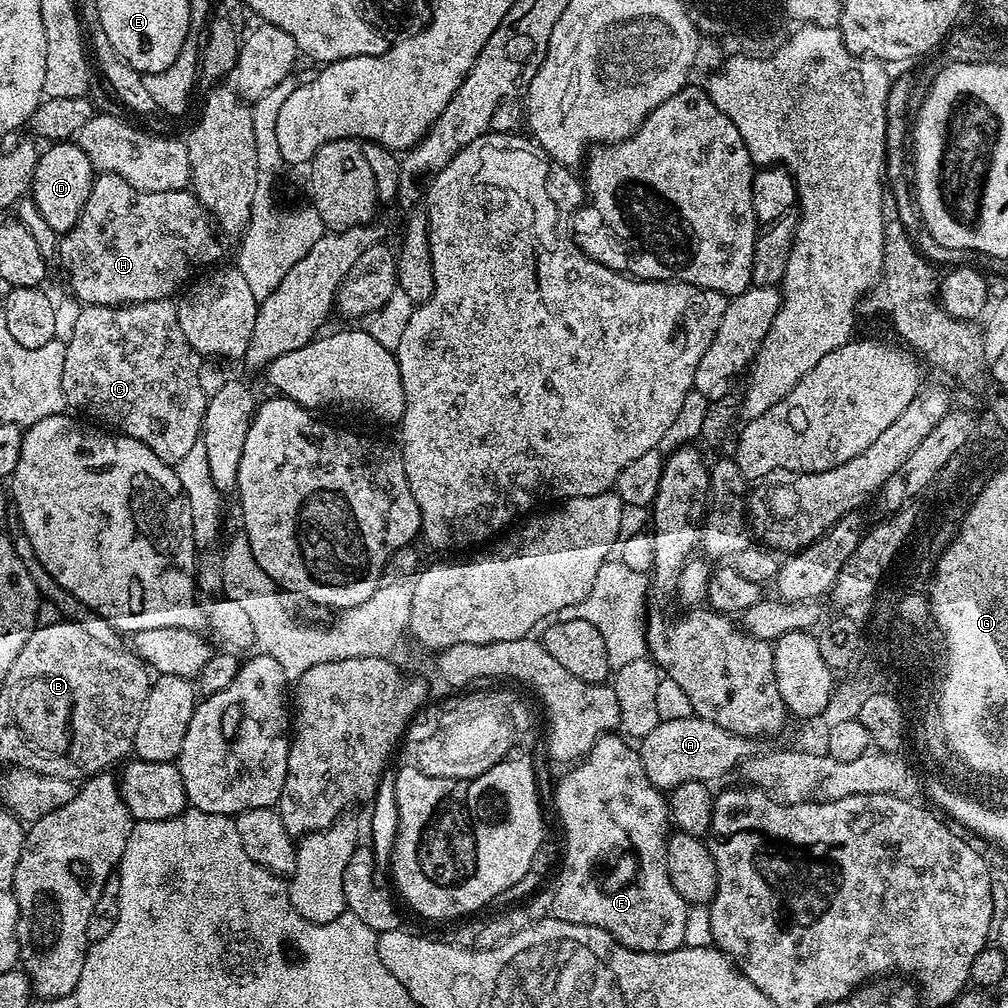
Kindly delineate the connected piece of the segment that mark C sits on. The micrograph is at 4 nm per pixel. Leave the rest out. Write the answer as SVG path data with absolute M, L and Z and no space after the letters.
M166 299L151 300L141 304L121 304L119 306L90 304L81 307L79 310L81 312L77 314L76 321L72 324L72 333L69 334L68 338L66 337L65 362L62 365L62 394L65 395L67 407L77 413L85 412L86 415L93 416L96 420L101 420L101 422L96 421L101 425L109 424L109 426L104 426L142 442L154 454L157 454L162 461L175 466L198 444L200 426L204 421L204 411L208 405L209 397L209 393L204 392L203 386L200 385L201 357L197 355L197 352L191 348L190 343L183 337L182 329L176 317L177 305L171 299Z

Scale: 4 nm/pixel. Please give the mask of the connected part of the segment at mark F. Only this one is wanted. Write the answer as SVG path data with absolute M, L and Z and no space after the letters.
M620 734L600 736L594 746L584 755L583 760L573 763L568 772L556 784L556 812L560 815L560 824L564 827L564 865L560 868L560 877L556 880L556 888L552 892L551 915L562 922L574 922L594 926L609 932L622 946L635 952L673 952L675 948L685 947L684 935L690 905L674 890L674 882L670 882L670 874L666 870L666 846L670 835L670 804L665 793L651 784L646 770L640 761L640 753Z

